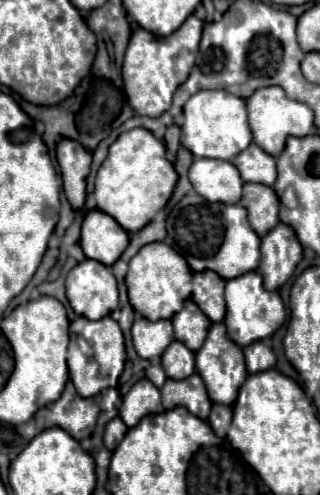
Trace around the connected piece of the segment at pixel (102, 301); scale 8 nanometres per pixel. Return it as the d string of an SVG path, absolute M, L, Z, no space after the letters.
M85 259L77 263L65 279L67 299L77 315L99 319L119 305L117 281L107 265Z

